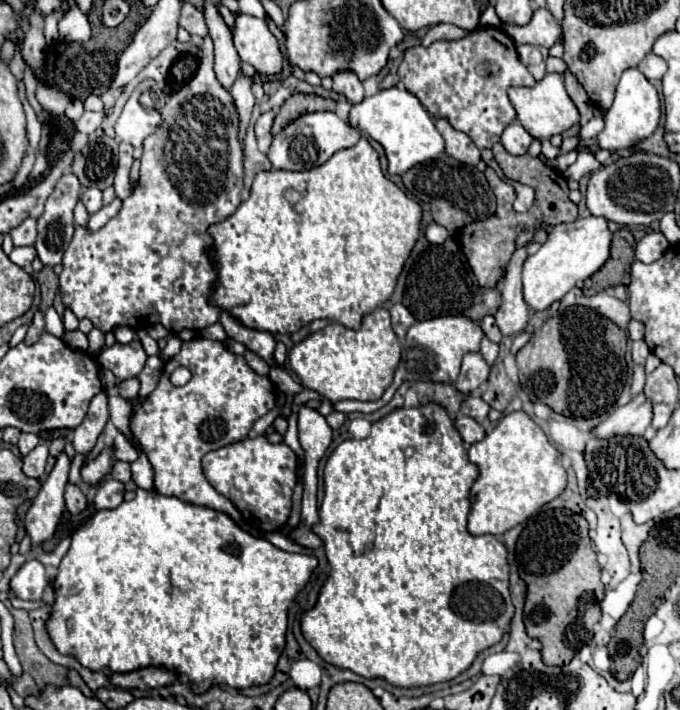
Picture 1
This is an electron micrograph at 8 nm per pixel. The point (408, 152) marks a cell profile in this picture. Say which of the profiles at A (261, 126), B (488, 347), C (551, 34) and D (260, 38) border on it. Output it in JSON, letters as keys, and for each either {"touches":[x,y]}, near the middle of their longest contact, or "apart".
{"A":"apart","B":"apart","C":"apart","D":"apart"}

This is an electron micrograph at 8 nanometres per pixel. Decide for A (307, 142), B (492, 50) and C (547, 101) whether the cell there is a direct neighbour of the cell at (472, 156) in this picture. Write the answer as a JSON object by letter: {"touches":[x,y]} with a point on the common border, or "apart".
{"A":"apart","B":{"touches":[459,131]},"C":"apart"}

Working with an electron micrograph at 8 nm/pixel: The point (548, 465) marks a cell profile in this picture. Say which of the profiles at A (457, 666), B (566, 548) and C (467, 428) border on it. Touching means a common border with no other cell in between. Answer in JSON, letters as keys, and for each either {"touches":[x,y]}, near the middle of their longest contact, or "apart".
{"A":{"touches":[470,500]},"B":{"touches":[539,509]},"C":{"touches":[479,440]}}

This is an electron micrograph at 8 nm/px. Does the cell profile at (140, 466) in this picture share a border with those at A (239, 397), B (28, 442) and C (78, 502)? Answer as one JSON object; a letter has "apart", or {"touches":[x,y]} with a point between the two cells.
{"A":{"touches":[147,458]},"B":"apart","C":"apart"}

